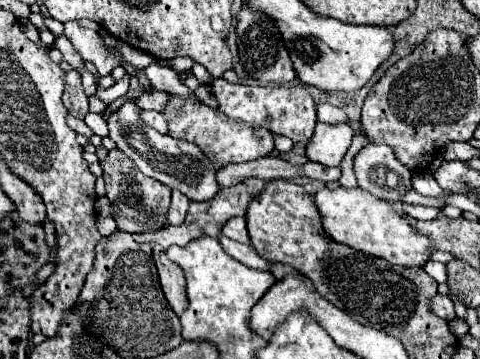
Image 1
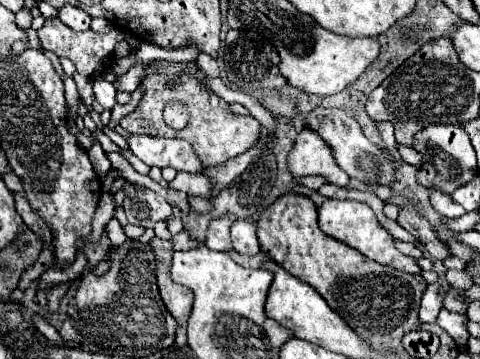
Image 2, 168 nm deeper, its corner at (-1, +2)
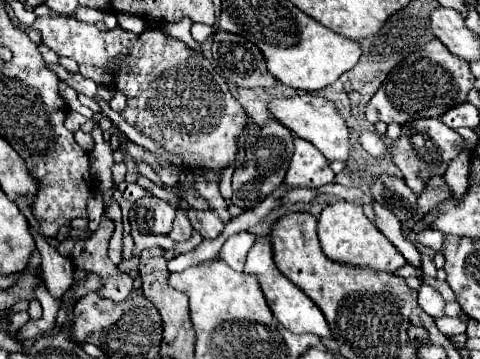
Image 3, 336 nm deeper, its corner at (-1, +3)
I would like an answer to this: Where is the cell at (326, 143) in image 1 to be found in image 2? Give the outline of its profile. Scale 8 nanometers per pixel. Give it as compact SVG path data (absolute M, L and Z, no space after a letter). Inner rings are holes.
M304 128L298 134L296 144L288 156L288 168L296 178L318 174L336 186L346 186L350 180L346 172L336 166L336 160L332 160L332 148L310 128Z

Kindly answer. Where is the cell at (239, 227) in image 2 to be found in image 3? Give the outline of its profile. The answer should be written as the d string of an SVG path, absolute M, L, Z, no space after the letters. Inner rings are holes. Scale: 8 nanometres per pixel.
M238 233L232 235L220 249L218 259L222 259L224 263L228 263L234 271L242 271L244 263L246 263L246 255L250 251L250 247L254 245L256 235L254 233Z

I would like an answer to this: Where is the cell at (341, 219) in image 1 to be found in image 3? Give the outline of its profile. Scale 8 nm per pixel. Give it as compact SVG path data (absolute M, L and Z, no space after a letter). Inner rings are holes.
M338 201L334 205L328 205L318 219L318 237L326 257L330 257L336 263L346 263L346 265L376 269L376 271L390 271L390 273L406 265L400 251L376 229L372 221L368 221L368 217L364 215L358 203Z

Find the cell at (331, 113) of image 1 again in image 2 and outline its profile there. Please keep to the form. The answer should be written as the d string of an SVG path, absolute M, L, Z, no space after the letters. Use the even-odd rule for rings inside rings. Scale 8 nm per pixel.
M316 108L306 116L306 126L316 130L334 150L334 158L338 162L338 166L350 176L356 178L360 182L370 182L370 184L384 184L390 186L394 182L394 166L388 160L388 156L384 154L384 150L380 150L376 144L372 144L360 130L360 124L344 110L338 108Z

